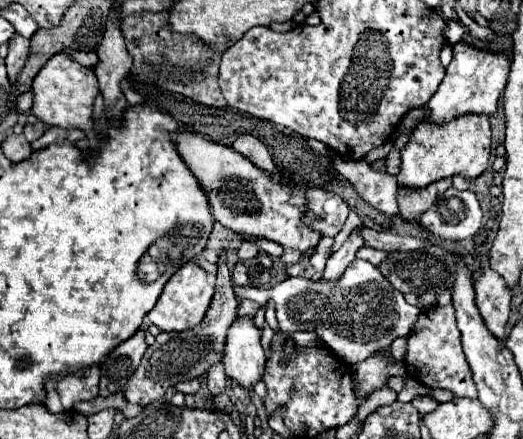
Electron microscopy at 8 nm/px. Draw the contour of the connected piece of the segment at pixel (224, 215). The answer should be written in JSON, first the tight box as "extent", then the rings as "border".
{"extent":[173,133,321,251],"border":[[[177,133],[173,139],[183,161],[191,167],[193,173],[197,173],[197,179],[203,183],[213,217],[223,227],[229,227],[245,239],[259,237],[275,241],[283,249],[309,251],[317,247],[321,235],[301,221],[307,213],[305,187],[273,181],[231,147],[207,141],[197,133]]]}

